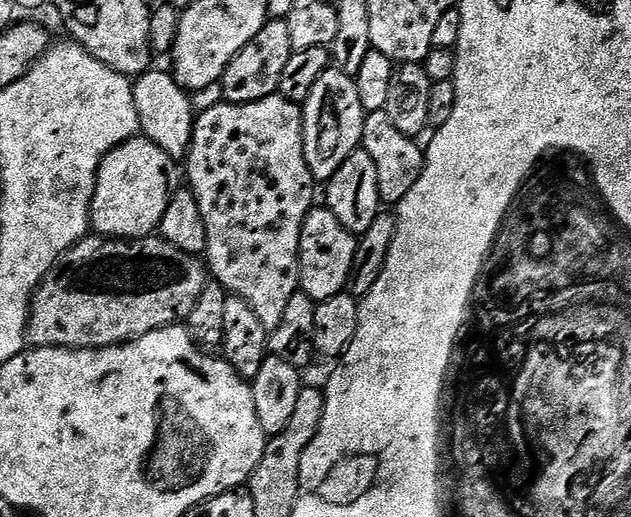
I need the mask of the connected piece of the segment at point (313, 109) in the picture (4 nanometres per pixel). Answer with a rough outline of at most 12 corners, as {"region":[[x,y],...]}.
{"region":[[329,66],[302,105],[306,162],[327,182],[361,147],[355,79]]}

